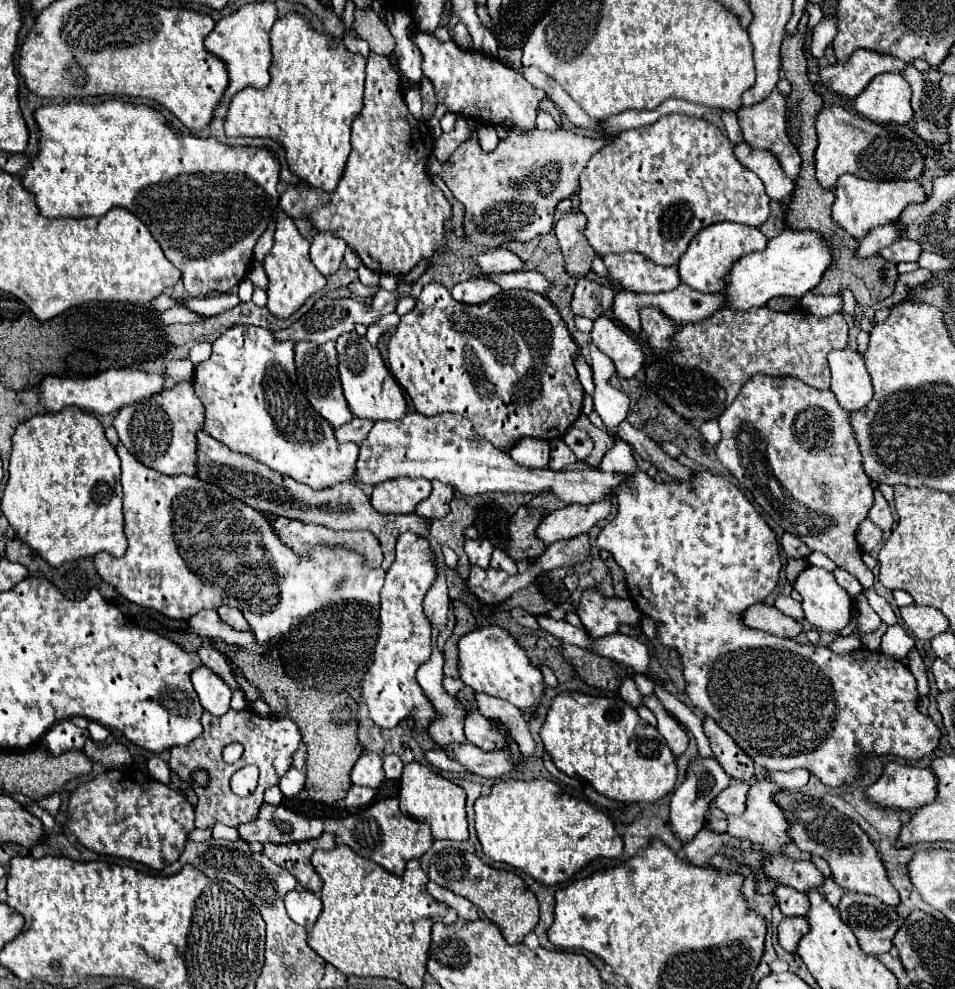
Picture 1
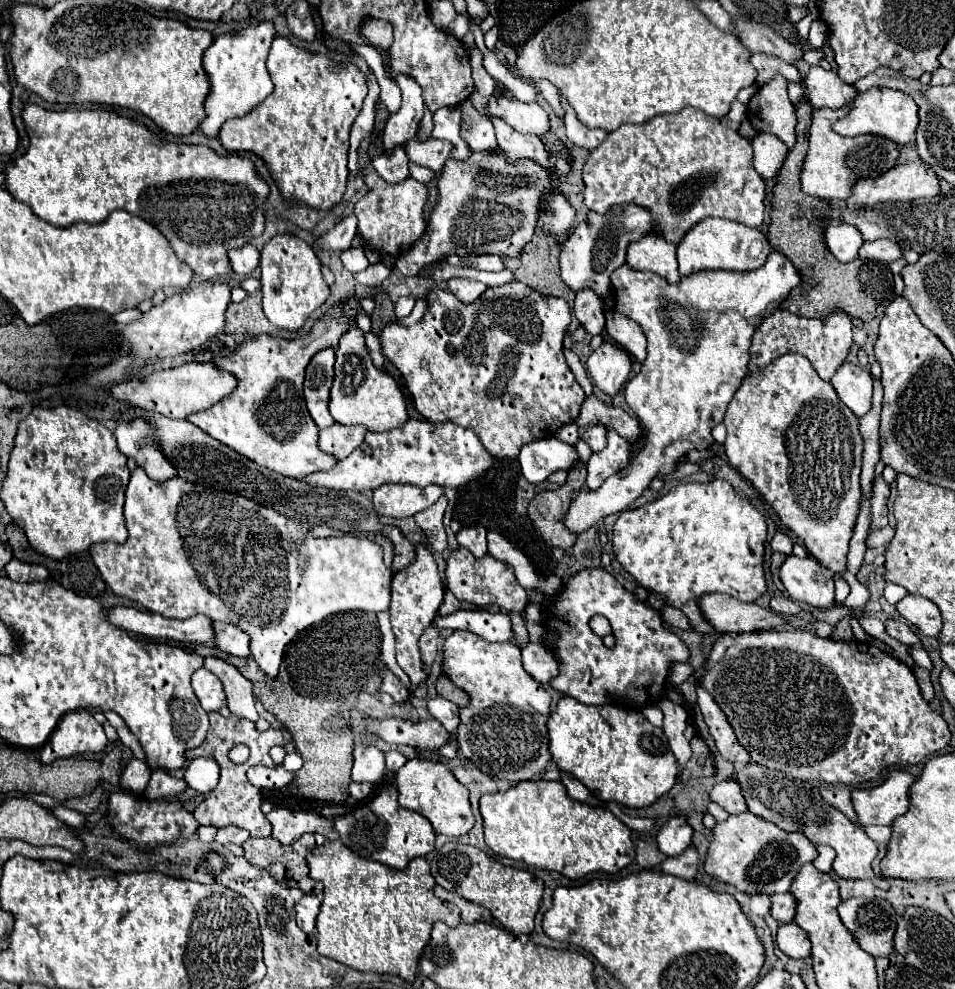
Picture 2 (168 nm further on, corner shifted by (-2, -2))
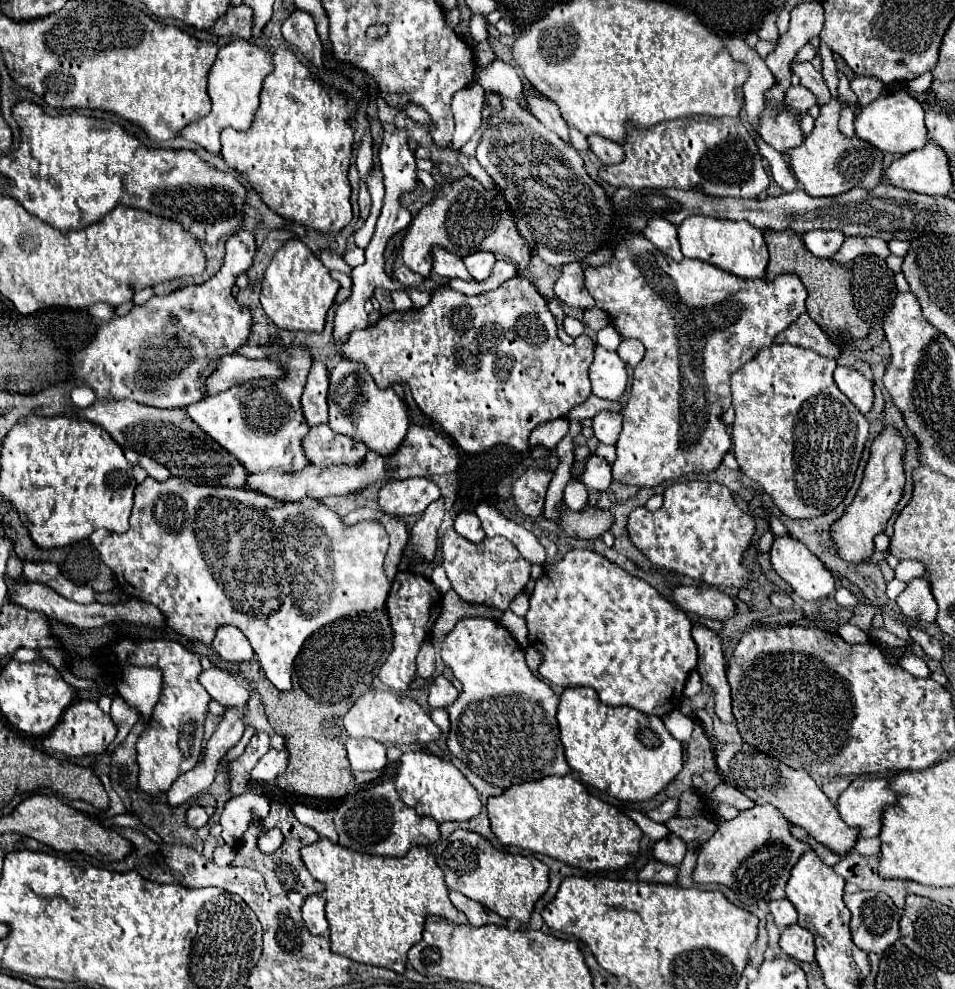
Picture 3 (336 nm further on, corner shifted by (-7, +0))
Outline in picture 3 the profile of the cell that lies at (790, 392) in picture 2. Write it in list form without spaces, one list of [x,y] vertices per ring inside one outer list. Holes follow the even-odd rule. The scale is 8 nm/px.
[[[772,344],[732,374],[732,406],[736,410],[732,424],[734,456],[740,470],[756,480],[790,518],[814,518],[836,508],[852,486],[866,444],[868,422],[834,384],[832,372],[836,366],[836,360],[802,346]]]

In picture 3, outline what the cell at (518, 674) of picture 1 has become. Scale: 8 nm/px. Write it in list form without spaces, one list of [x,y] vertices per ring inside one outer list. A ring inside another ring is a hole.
[[[466,616],[458,620],[442,644],[442,660],[464,684],[464,690],[458,694],[458,698],[446,706],[450,714],[450,732],[446,736],[446,744],[448,750],[460,758],[476,776],[498,788],[510,788],[514,784],[538,780],[544,776],[566,776],[572,772],[564,756],[564,746],[560,742],[560,730],[556,722],[558,696],[526,666],[522,648],[502,624],[482,616]]]

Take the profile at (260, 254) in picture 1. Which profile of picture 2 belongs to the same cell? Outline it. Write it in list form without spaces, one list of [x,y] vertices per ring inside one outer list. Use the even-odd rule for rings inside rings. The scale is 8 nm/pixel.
[[[367,158],[363,168],[363,182],[367,184],[369,192],[355,204],[357,216],[357,236],[363,240],[379,256],[401,256],[405,254],[417,240],[423,238],[427,220],[423,216],[423,208],[427,204],[427,186],[419,184],[411,176],[403,182],[389,184],[385,182],[375,168],[371,166],[371,158]]]

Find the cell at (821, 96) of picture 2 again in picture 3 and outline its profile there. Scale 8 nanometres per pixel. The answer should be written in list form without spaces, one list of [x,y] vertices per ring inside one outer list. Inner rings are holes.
[[[790,86],[782,106],[774,102],[766,102],[760,114],[758,134],[764,142],[768,142],[778,152],[786,152],[788,148],[800,146],[804,142],[804,134],[800,130],[800,120],[806,116],[808,108],[816,106],[814,96],[810,96],[804,86]]]

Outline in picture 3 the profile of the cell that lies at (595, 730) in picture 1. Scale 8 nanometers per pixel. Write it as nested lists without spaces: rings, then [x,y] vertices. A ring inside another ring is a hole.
[[[566,688],[560,696],[556,718],[570,768],[586,786],[600,792],[606,790],[606,794],[618,800],[650,800],[682,770],[684,746],[666,730],[662,718],[638,712],[630,706],[608,706],[600,702],[594,688]]]

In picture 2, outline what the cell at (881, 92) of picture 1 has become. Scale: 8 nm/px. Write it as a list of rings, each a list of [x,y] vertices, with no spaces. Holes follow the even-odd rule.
[[[869,88],[867,92],[859,94],[853,102],[853,110],[837,120],[833,124],[833,130],[841,136],[859,136],[859,134],[879,134],[885,136],[901,146],[915,142],[915,128],[919,124],[919,116],[917,116],[917,104],[911,96],[907,96],[905,92],[899,90],[891,90],[891,88]]]

